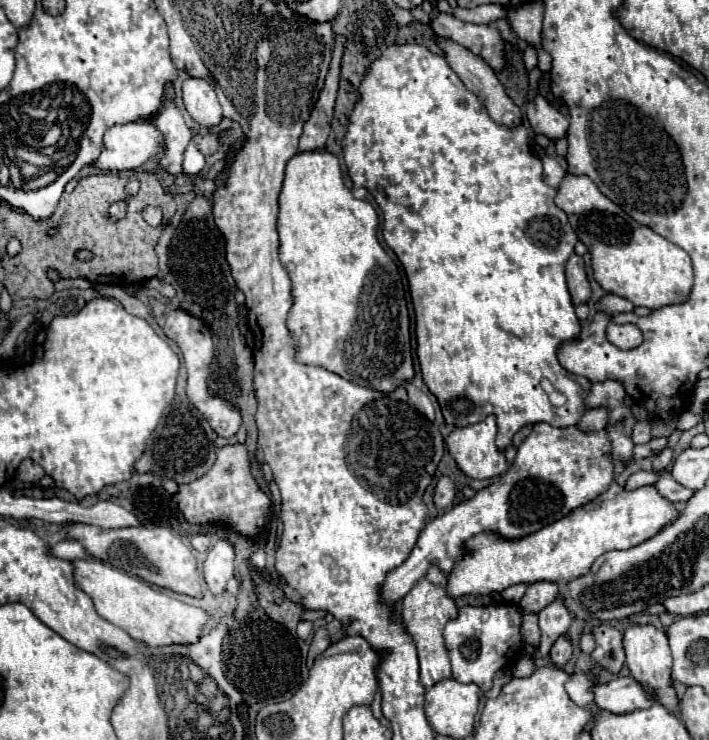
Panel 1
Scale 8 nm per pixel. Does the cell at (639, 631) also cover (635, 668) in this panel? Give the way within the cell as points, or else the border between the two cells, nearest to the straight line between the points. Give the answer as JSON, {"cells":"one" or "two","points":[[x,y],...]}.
{"cells":"one","points":[[638,650]]}

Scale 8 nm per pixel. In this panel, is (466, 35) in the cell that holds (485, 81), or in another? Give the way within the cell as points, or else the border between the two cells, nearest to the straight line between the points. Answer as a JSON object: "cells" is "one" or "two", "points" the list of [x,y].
{"cells":"two","points":[[433,36],[449,38],[461,44],[464,48],[468,48],[470,52],[480,56],[497,73]]}

